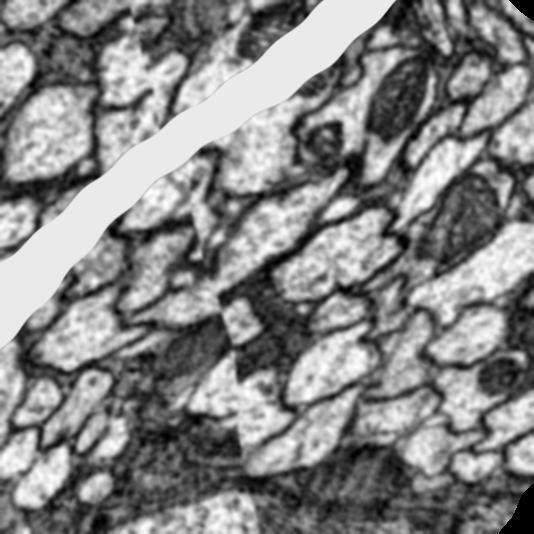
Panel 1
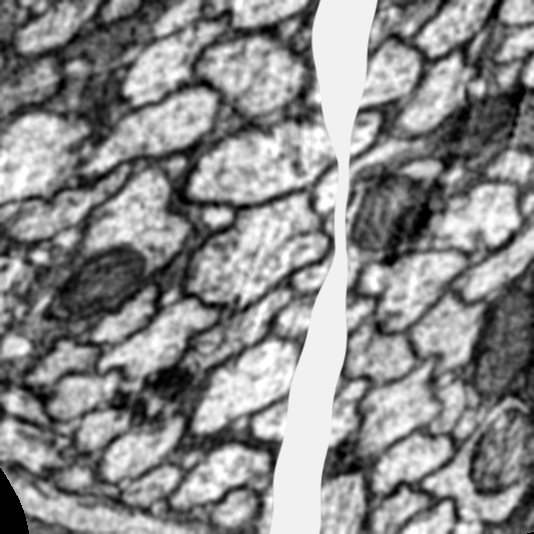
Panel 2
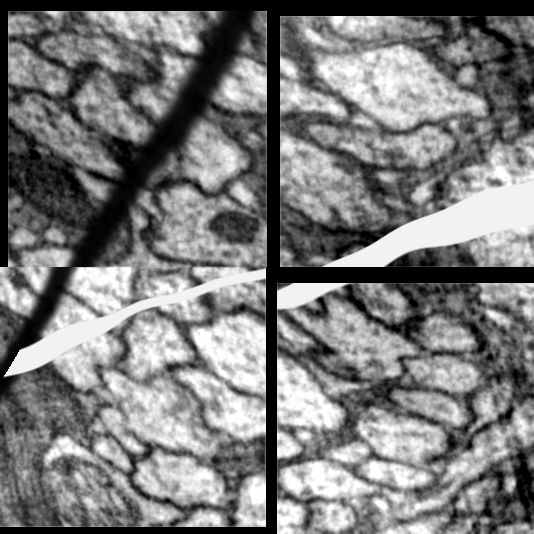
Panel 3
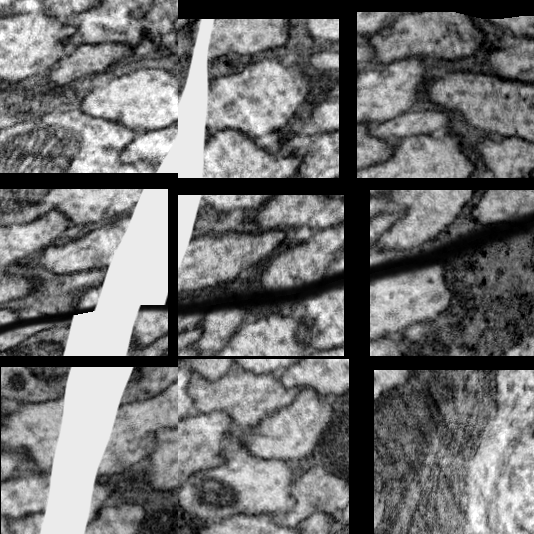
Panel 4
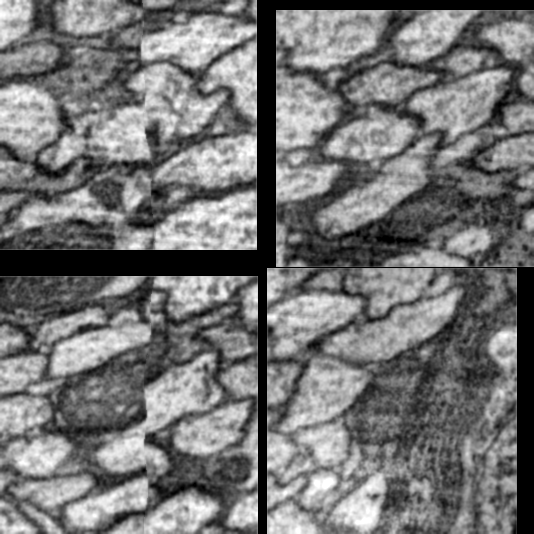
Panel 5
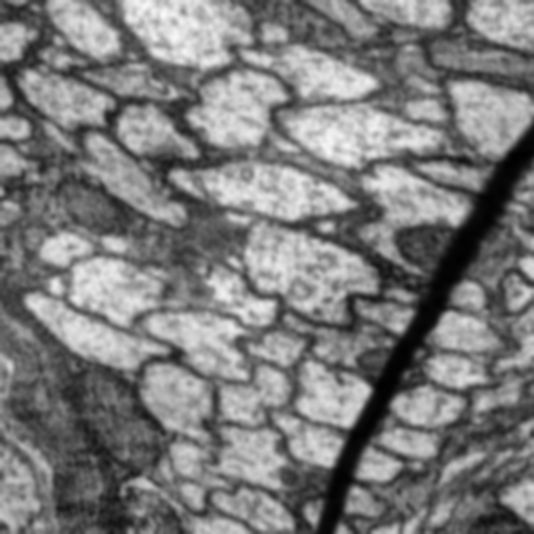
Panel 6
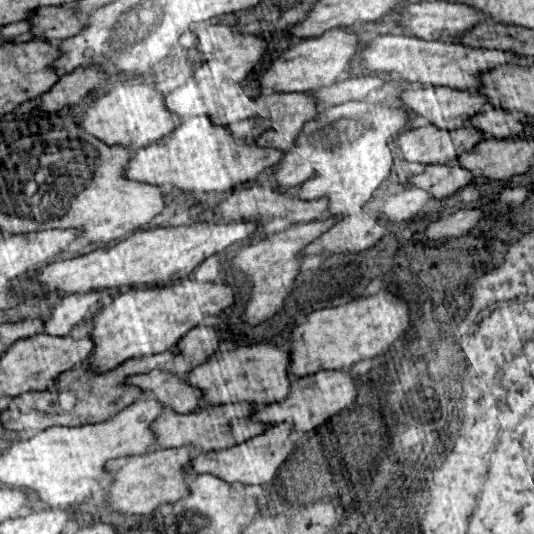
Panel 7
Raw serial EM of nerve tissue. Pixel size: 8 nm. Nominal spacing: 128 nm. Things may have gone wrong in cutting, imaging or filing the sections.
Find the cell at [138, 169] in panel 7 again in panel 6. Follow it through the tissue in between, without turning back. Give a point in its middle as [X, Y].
[233, 110]

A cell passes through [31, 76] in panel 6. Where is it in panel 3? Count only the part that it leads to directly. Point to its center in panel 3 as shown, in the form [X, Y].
[20, 66]

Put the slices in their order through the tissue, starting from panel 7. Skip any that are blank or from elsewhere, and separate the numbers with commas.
7, 4, 1, 5, 6, 2, 3

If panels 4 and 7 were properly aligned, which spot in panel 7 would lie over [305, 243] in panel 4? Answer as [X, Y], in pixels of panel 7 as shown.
[311, 222]

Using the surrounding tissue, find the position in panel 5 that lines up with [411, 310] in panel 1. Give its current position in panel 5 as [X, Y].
[196, 371]

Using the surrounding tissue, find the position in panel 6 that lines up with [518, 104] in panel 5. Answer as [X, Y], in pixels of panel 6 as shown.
[30, 114]

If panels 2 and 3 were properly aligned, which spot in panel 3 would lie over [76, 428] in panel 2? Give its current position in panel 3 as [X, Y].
[489, 408]

